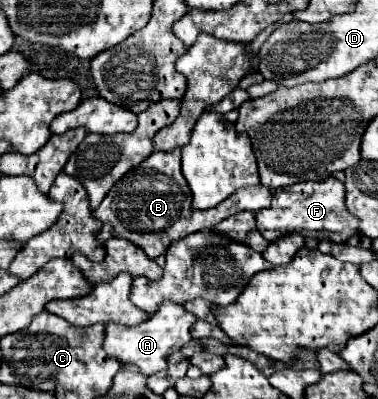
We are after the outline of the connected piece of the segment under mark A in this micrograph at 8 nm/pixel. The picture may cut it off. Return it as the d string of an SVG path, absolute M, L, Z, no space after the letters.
M161 303L155 313L151 313L143 323L127 327L127 325L115 325L107 323L105 325L105 341L103 349L107 355L117 357L123 365L135 365L143 375L159 373L167 369L167 357L175 351L179 351L185 343L191 341L191 325L197 321L195 315L185 311L177 303Z

